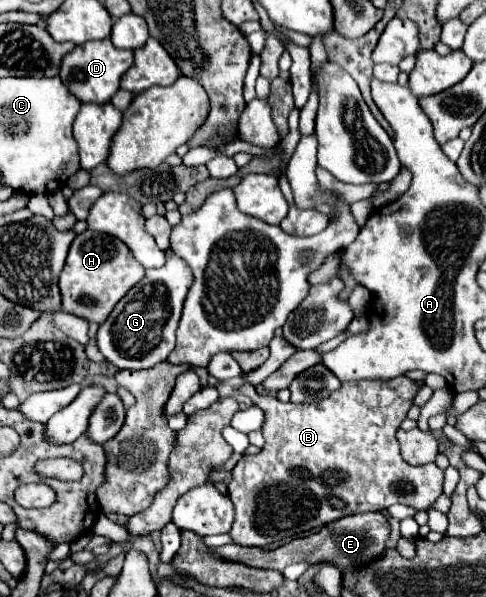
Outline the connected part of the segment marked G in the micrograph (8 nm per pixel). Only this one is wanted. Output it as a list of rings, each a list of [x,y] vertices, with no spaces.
[[[171,247],[165,249],[165,257],[165,265],[159,269],[147,269],[145,279],[141,279],[141,283],[117,303],[111,317],[97,331],[99,351],[117,369],[151,369],[157,363],[167,361],[173,351],[175,329],[179,325],[185,295],[193,285],[193,271]]]

